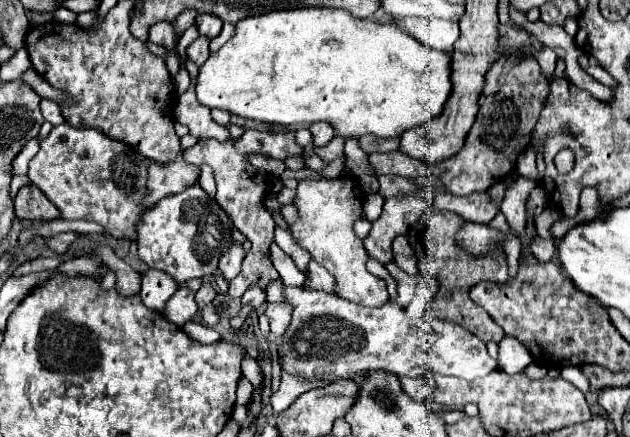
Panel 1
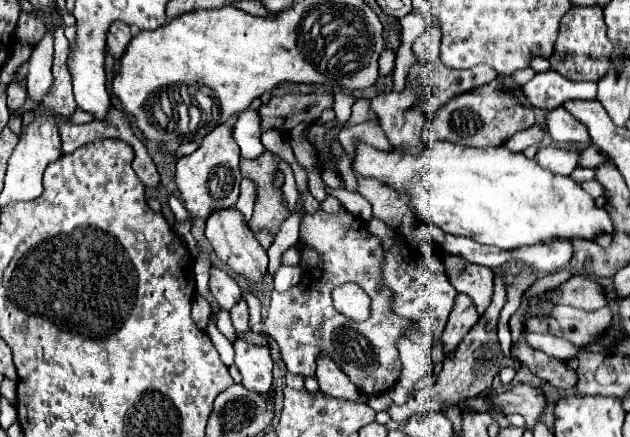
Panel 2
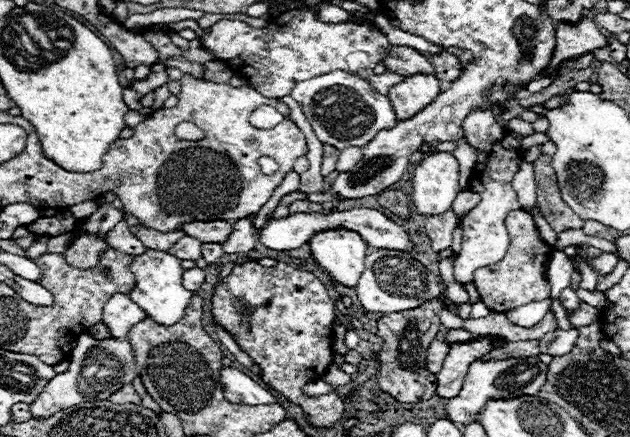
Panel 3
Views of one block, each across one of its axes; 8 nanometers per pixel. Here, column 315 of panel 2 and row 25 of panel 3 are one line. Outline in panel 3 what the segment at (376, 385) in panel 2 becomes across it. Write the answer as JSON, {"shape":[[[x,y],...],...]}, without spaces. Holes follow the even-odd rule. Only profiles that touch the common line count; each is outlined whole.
{"shape":[[[306,8],[306,10],[288,10],[280,16],[276,16],[272,20],[272,24],[268,28],[252,28],[240,20],[220,20],[216,22],[212,28],[210,28],[210,34],[204,36],[204,46],[206,50],[200,48],[198,40],[192,40],[190,42],[190,48],[184,52],[180,48],[176,48],[170,40],[170,36],[166,32],[152,32],[152,30],[144,30],[142,36],[158,50],[160,54],[160,62],[168,60],[170,56],[184,56],[192,62],[200,62],[200,64],[206,64],[214,58],[220,58],[224,60],[236,74],[244,76],[248,80],[248,84],[252,84],[260,94],[268,96],[268,98],[282,98],[282,96],[288,96],[292,92],[292,82],[302,82],[302,80],[310,80],[310,78],[316,78],[316,76],[322,76],[322,74],[328,74],[332,70],[344,70],[344,72],[350,72],[354,76],[360,76],[364,80],[368,80],[368,84],[372,84],[372,88],[376,88],[380,94],[388,94],[388,90],[398,84],[400,80],[404,80],[400,74],[394,74],[394,72],[384,72],[384,74],[374,74],[374,68],[376,64],[382,62],[382,58],[388,54],[390,50],[390,42],[388,38],[372,24],[358,24],[358,22],[338,22],[338,24],[332,24],[332,22],[320,22],[314,14],[312,14],[312,8]]]}

